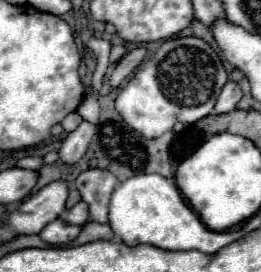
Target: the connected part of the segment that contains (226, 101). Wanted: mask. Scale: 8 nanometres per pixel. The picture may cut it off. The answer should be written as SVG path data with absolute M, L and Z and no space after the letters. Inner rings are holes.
M228 81L228 83L224 85L224 89L222 89L218 101L216 101L214 111L216 111L216 113L228 113L228 111L234 111L236 103L240 101L240 97L242 97L242 91L240 91L238 83Z

